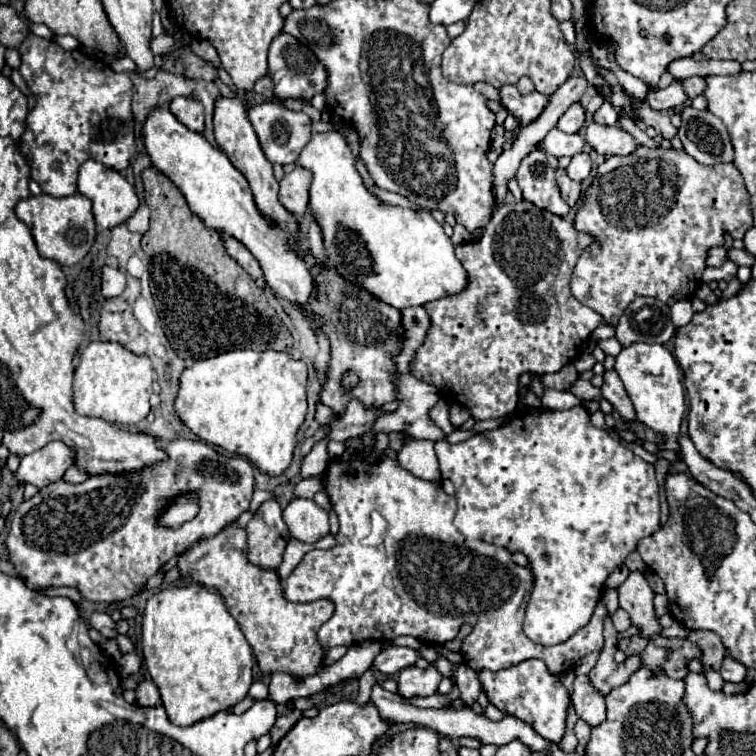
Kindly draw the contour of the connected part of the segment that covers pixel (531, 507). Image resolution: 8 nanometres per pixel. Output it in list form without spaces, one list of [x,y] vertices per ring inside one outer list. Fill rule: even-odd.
[[[574,406],[570,410],[540,410],[538,414],[530,412],[530,410],[520,410],[514,418],[510,418],[508,422],[504,422],[502,426],[498,426],[496,430],[488,430],[482,434],[476,434],[464,442],[458,444],[448,444],[446,440],[436,442],[436,456],[440,462],[440,472],[442,478],[448,478],[454,482],[456,486],[456,502],[458,502],[458,510],[456,510],[456,518],[454,524],[456,528],[466,536],[466,538],[474,538],[474,540],[482,540],[482,542],[490,542],[496,546],[504,546],[510,552],[522,552],[526,554],[528,562],[530,562],[530,570],[534,576],[534,590],[530,594],[528,606],[526,606],[526,616],[524,616],[524,632],[530,640],[542,644],[542,646],[554,646],[554,644],[562,644],[568,638],[572,638],[572,634],[576,630],[580,630],[582,626],[586,626],[596,610],[596,604],[600,602],[604,590],[606,590],[606,578],[618,568],[622,566],[624,558],[636,550],[636,544],[650,536],[652,532],[656,532],[660,528],[660,502],[658,502],[658,482],[654,478],[654,466],[644,462],[640,456],[636,456],[622,440],[614,438],[608,430],[596,428],[590,422],[590,414],[586,412],[584,406]]]

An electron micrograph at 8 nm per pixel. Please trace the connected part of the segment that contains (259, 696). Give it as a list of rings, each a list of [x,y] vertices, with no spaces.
[[[256,680],[252,686],[250,686],[250,696],[254,700],[264,700],[268,698],[268,684],[264,680]]]

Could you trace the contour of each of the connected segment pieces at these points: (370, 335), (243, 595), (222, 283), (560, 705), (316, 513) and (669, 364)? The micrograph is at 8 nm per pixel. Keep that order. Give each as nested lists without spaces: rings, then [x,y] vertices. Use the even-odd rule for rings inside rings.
[[[316,268],[316,282],[322,286],[322,294],[308,306],[302,308],[302,314],[310,310],[312,316],[324,318],[324,330],[330,338],[330,368],[328,382],[322,388],[320,402],[330,406],[336,414],[342,414],[350,398],[358,398],[366,408],[378,410],[384,402],[392,402],[396,396],[394,388],[394,362],[392,356],[400,350],[400,310],[376,300],[366,290],[348,284],[332,270]],[[346,370],[354,370],[360,376],[360,384],[348,394],[340,386],[340,378]]]
[[[230,524],[218,536],[202,540],[186,550],[178,560],[178,568],[182,570],[184,578],[196,580],[208,588],[216,588],[222,594],[228,612],[234,616],[240,630],[244,632],[264,674],[288,672],[296,674],[298,678],[316,674],[324,658],[316,632],[332,616],[332,602],[288,602],[282,596],[278,574],[248,564],[246,548],[246,530]]]
[[[146,168],[142,172],[142,180],[146,192],[144,200],[150,208],[150,230],[142,236],[142,248],[152,264],[152,296],[162,318],[164,334],[174,352],[188,362],[212,358],[232,348],[290,352],[294,344],[292,334],[286,330],[276,310],[268,304],[262,288],[258,288],[250,274],[228,256],[222,236],[214,230],[208,230],[204,222],[190,212],[182,192],[160,170]]]
[[[524,660],[518,666],[498,670],[498,672],[480,670],[478,680],[480,680],[482,690],[486,692],[490,704],[494,704],[500,712],[534,726],[534,730],[542,738],[560,744],[560,740],[566,734],[566,716],[568,716],[568,706],[570,706],[570,692],[560,682],[560,676],[554,676],[548,672],[544,662]]]
[[[294,498],[286,510],[282,512],[284,522],[288,524],[288,530],[292,538],[314,544],[320,538],[328,534],[328,514],[314,504],[314,500]]]
[[[636,342],[628,348],[622,348],[622,352],[616,356],[616,366],[614,370],[618,372],[632,404],[636,410],[636,418],[652,428],[654,432],[664,434],[668,440],[660,444],[664,450],[678,450],[678,434],[680,434],[680,424],[686,414],[685,389],[682,385],[681,369],[676,364],[675,357],[662,344],[644,344]]]

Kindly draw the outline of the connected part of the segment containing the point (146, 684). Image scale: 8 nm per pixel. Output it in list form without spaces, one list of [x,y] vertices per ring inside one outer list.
[[[144,680],[136,688],[136,704],[138,706],[158,706],[160,704],[160,694],[154,682]]]

